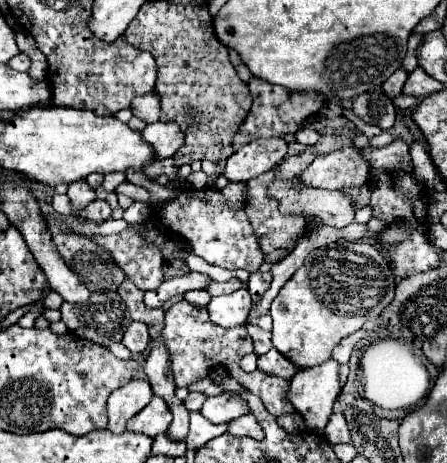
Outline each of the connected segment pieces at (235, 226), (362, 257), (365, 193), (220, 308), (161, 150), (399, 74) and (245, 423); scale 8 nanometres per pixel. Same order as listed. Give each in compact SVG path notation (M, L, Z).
M182 189L172 201L158 205L160 223L186 239L192 253L202 257L210 265L224 269L246 269L250 273L258 271L264 263L264 253L260 249L258 237L254 235L246 211L242 207L234 209L226 203L222 191L216 189Z
M336 241L328 247L318 247L310 253L316 253L314 261L306 261L280 289L276 299L270 305L270 315L274 319L272 343L274 347L292 359L298 367L314 367L330 359L332 349L340 343L342 337L360 329L368 319L376 319L394 299L394 271L388 265L384 253L366 241Z
M364 185L364 187L354 187L354 189L346 189L352 197L354 197L354 203L356 207L364 207L370 203L370 189Z
M238 289L230 295L212 297L206 309L210 313L212 323L220 327L236 327L236 325L246 323L250 305L252 305L252 299L250 299L248 289Z
M156 121L146 125L142 137L154 147L158 159L172 157L184 145L184 131L174 121Z
M398 69L398 71L394 71L394 73L382 83L382 91L384 91L388 97L396 97L396 95L402 93L402 87L404 87L406 79L408 79L408 73L406 73L404 69Z
M242 415L242 417L234 419L234 421L230 421L228 423L228 433L230 435L238 435L238 437L248 435L248 437L254 437L258 441L264 439L264 433L258 427L258 421L254 419L254 415Z

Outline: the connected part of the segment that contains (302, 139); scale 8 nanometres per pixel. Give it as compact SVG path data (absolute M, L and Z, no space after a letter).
M308 126L301 127L295 134L296 141L304 145L314 145L321 137L321 135L310 129Z

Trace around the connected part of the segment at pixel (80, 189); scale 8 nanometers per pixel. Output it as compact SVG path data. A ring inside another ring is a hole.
M74 181L70 183L70 189L68 189L68 197L70 197L70 203L74 207L74 211L84 211L84 207L96 199L94 195L94 189L90 189L86 185L86 181Z

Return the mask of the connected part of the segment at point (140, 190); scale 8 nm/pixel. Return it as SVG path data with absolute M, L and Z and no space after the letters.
M124 181L122 185L116 187L116 193L124 193L126 197L134 199L134 201L142 201L142 203L150 203L150 191L144 187L138 187L130 181Z

